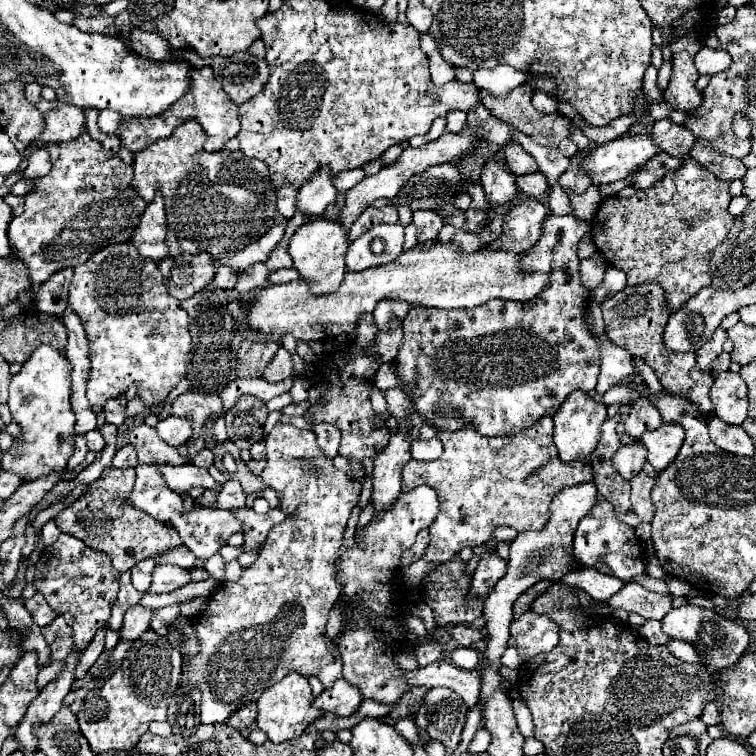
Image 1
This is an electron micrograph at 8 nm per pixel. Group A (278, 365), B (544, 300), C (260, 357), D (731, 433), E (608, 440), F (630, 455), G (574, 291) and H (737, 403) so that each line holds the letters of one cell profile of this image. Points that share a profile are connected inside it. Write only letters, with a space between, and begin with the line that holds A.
A
B G
C
D
E
F
H

